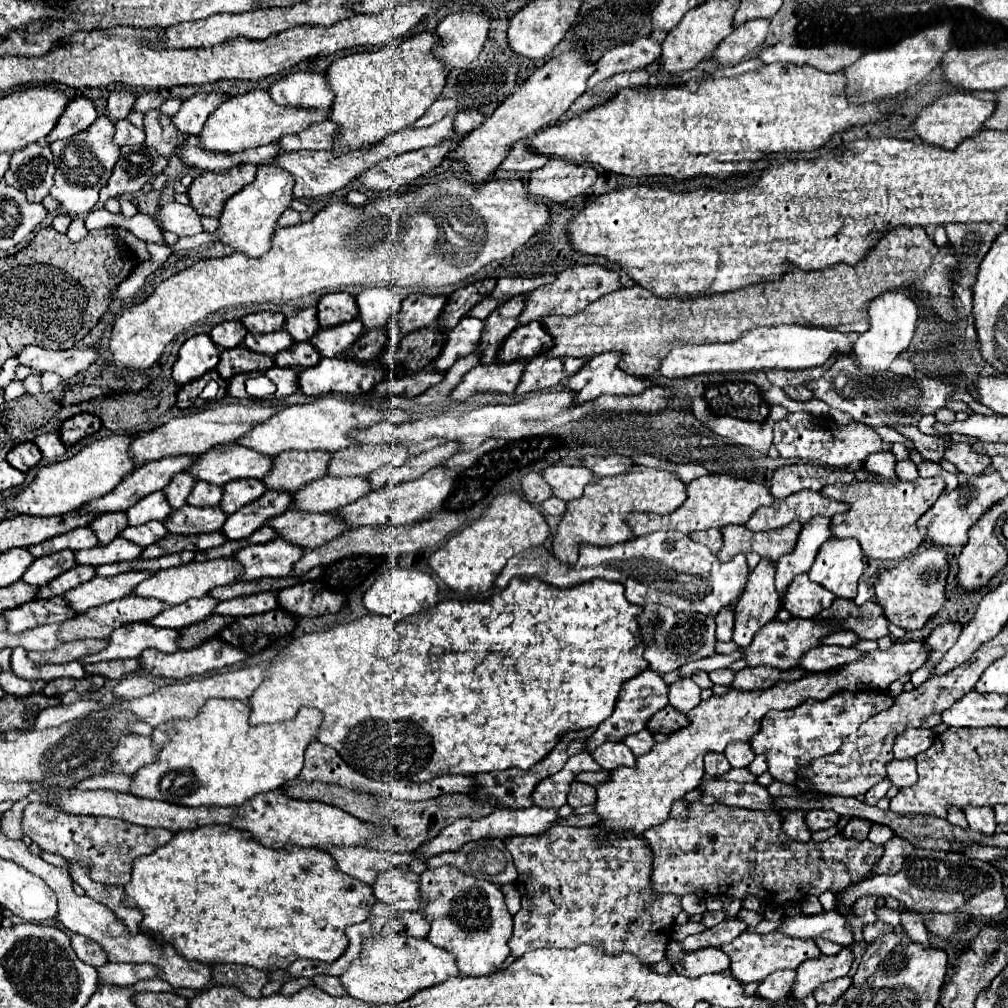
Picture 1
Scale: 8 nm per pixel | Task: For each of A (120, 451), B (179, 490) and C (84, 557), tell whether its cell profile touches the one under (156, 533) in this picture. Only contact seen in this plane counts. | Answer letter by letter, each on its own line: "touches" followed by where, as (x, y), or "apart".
A: apart
B: apart
C: touches (131, 541)

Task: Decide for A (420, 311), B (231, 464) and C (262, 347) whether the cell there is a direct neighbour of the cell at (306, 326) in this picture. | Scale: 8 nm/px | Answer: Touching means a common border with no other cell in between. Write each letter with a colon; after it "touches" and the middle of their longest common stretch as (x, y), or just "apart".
A: apart
B: apart
C: touches (289, 334)

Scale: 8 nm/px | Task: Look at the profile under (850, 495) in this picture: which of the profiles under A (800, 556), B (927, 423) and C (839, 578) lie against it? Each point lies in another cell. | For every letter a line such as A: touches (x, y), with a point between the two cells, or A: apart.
A: touches (830, 527)
B: apart
C: touches (854, 539)

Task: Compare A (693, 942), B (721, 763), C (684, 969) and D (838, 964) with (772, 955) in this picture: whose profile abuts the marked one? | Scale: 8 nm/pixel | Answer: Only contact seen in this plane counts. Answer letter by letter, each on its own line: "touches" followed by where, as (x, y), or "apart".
A: touches (734, 938)
B: apart
C: touches (727, 956)
D: touches (808, 959)

